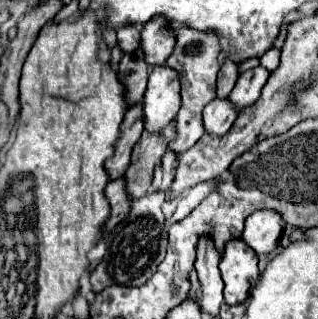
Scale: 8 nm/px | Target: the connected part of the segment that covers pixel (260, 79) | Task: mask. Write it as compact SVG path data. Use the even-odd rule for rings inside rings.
M253 67L253 69L241 73L233 91L231 91L231 95L229 95L229 99L239 109L255 103L259 99L259 93L261 93L263 85L267 83L267 77L269 77L269 71L263 71L263 67Z

